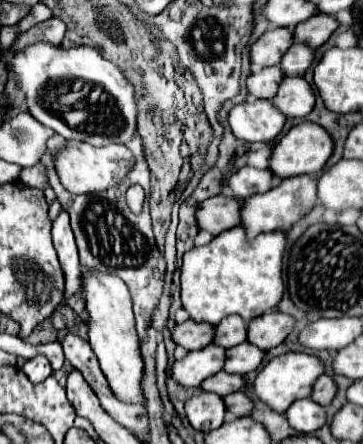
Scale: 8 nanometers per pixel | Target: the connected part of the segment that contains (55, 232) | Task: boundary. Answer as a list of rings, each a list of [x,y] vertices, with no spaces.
[[[60,212],[60,216],[52,224],[52,242],[66,278],[66,298],[82,294],[82,268],[78,262],[78,248],[66,212]]]

